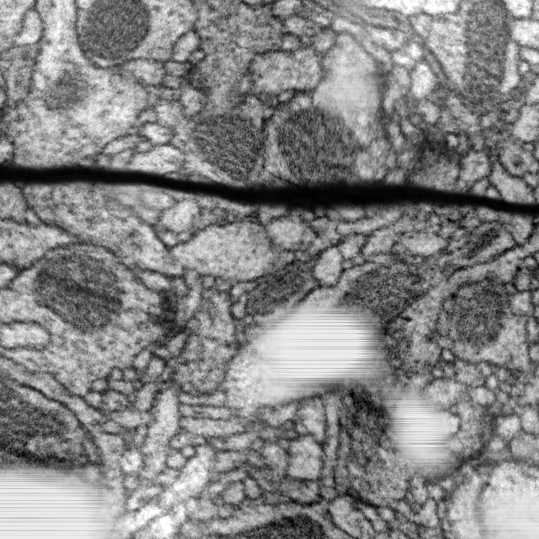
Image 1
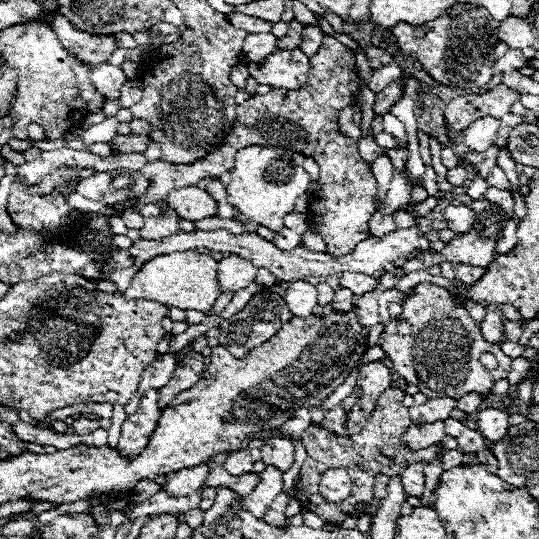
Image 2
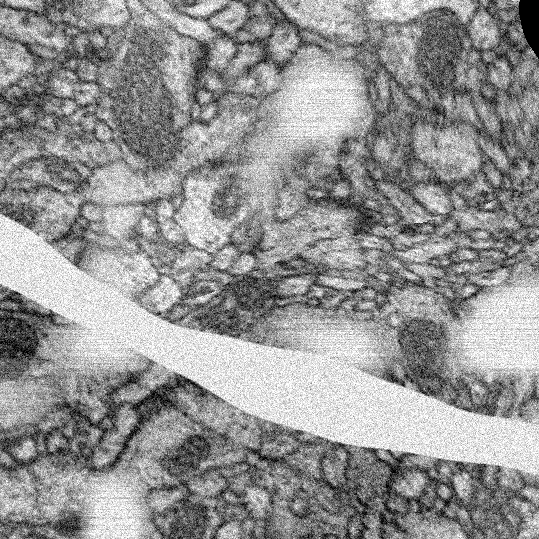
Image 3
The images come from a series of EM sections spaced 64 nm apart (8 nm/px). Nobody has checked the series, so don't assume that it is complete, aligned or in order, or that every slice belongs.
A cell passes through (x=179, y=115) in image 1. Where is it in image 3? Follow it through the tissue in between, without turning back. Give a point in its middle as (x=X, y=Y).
(x=85, y=92)

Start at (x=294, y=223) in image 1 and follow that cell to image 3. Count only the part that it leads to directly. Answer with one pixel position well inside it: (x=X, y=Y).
(x=156, y=300)

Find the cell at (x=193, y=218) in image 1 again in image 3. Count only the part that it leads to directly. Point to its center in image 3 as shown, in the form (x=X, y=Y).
(x=117, y=223)

